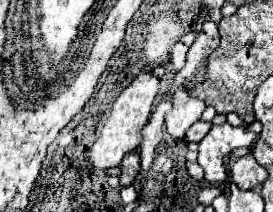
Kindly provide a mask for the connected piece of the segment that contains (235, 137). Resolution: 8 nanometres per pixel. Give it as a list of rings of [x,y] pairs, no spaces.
[[[229,123],[213,125],[213,129],[199,141],[197,163],[205,169],[205,179],[209,183],[225,183],[227,173],[223,167],[223,157],[237,147],[251,147],[257,135],[245,127],[233,127]]]

